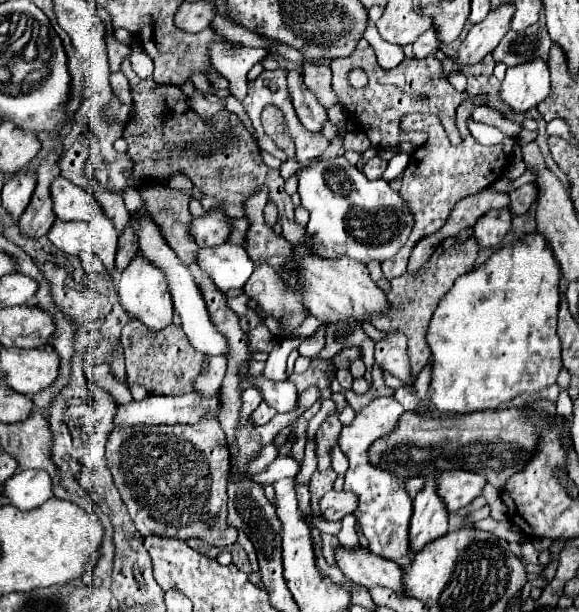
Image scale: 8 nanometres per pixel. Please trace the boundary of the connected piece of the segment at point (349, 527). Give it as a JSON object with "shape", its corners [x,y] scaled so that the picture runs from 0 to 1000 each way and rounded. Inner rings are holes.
{"shape":[[[599,842],[599,845],[589,848],[589,864],[582,871],[582,881],[585,881],[589,891],[596,891],[596,894],[599,891],[606,891],[606,894],[620,891],[617,874],[613,874],[613,855],[617,855],[617,848],[610,842]]]}

